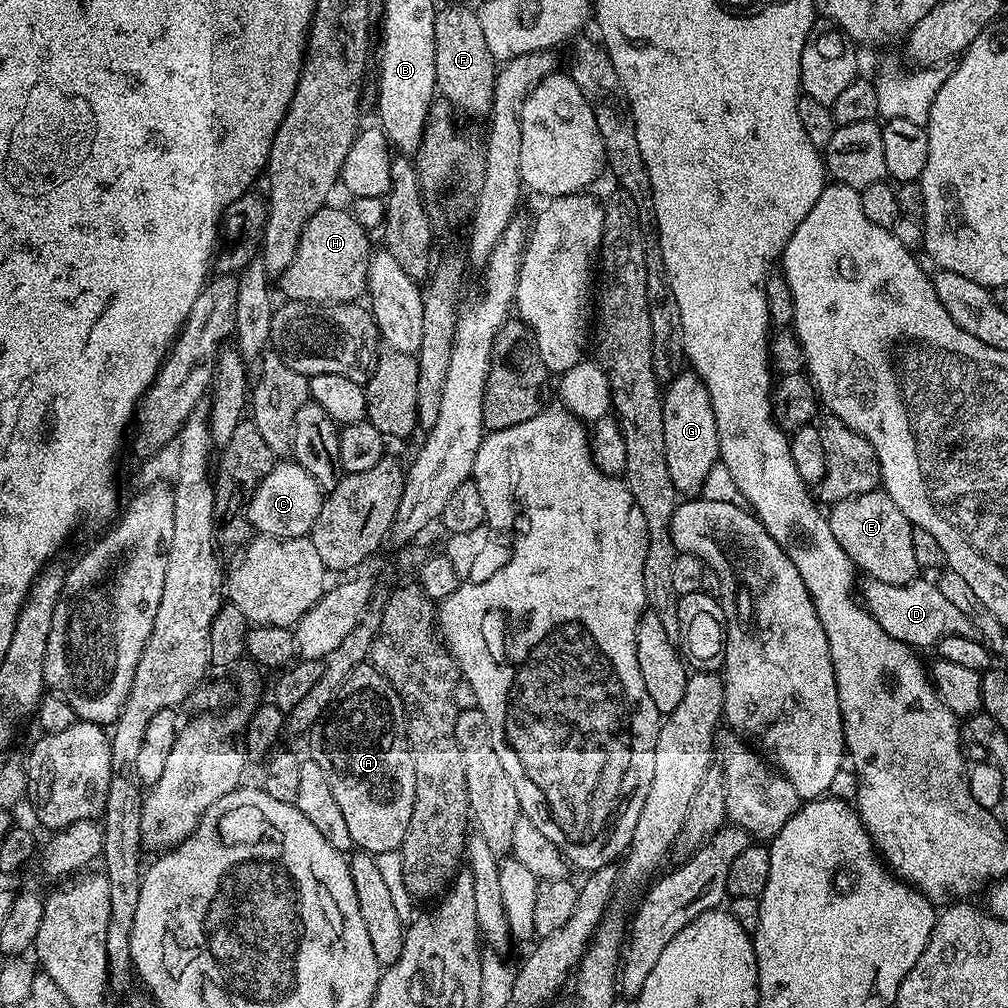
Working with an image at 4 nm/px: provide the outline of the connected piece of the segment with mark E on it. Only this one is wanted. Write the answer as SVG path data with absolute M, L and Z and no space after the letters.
M877 490L870 494L862 494L858 498L846 498L831 505L827 513L828 525L834 538L838 540L838 546L852 559L865 577L877 580L883 584L911 584L917 579L921 571L918 562L914 558L914 538L912 537L913 524L908 521L906 514L894 506L894 502L888 497L888 493Z

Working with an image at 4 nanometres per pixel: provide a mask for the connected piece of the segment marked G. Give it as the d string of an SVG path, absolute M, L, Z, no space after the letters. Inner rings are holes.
M682 370L675 378L667 381L662 399L666 470L670 470L670 482L674 482L677 493L699 493L706 482L706 476L720 460L720 439L710 394L695 372Z

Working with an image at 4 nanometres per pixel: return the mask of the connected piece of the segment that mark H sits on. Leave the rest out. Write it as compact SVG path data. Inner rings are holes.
M319 208L306 222L300 235L294 262L278 277L288 302L314 304L350 304L359 301L368 290L368 236L359 219L349 209Z

